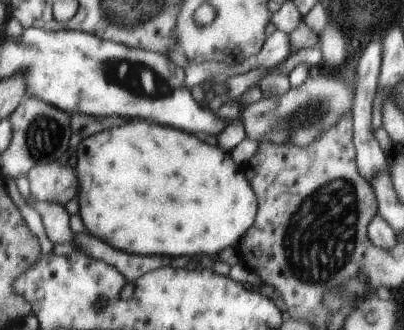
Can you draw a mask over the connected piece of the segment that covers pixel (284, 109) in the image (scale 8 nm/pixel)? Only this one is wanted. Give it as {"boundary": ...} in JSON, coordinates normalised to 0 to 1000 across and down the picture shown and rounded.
{"boundary":[[[814,212],[775,230],[760,227],[752,255],[691,294],[656,294],[599,333],[599,376],[609,412],[641,433],[663,427],[686,439],[723,439],[743,448],[767,442],[809,394],[829,385],[844,358],[874,352],[871,324],[881,285],[879,264],[861,258],[847,236]]]}

